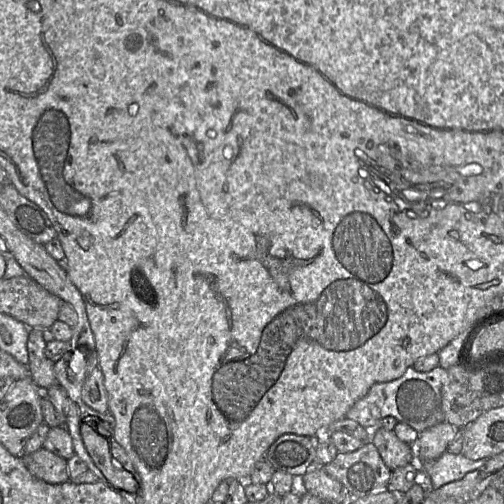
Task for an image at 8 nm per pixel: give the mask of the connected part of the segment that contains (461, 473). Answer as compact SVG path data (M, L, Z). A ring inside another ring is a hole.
M444 452L438 459L427 462L422 469L432 489L462 479L467 473L482 467L487 459L470 460L462 454Z

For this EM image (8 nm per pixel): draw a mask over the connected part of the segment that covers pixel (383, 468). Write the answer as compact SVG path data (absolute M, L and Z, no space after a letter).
M365 441L356 451L338 452L330 463L316 466L342 484L348 493L348 502L387 490L392 474L371 441Z

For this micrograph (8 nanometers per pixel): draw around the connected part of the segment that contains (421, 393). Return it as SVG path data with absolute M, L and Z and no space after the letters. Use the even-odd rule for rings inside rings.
M475 322L468 327L465 333L460 334L438 352L439 365L436 368L429 372L418 372L412 366L401 377L393 381L374 384L367 394L351 407L346 417L356 421L367 430L373 430L380 426L382 419L392 416L419 433L444 422L442 387L447 378L447 369L465 358L474 325Z

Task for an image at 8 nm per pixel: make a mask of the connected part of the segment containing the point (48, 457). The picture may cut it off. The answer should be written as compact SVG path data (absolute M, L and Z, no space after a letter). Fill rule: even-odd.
M44 447L24 454L22 460L29 472L44 482L61 484L70 480L67 460Z

